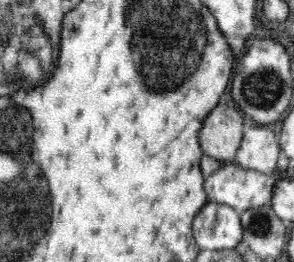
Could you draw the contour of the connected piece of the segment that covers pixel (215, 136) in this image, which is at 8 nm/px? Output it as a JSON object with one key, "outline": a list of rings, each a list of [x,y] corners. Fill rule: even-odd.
{"outline":[[[219,103],[206,115],[199,128],[200,149],[221,163],[235,162],[233,158],[244,134],[242,129],[241,111]]]}

